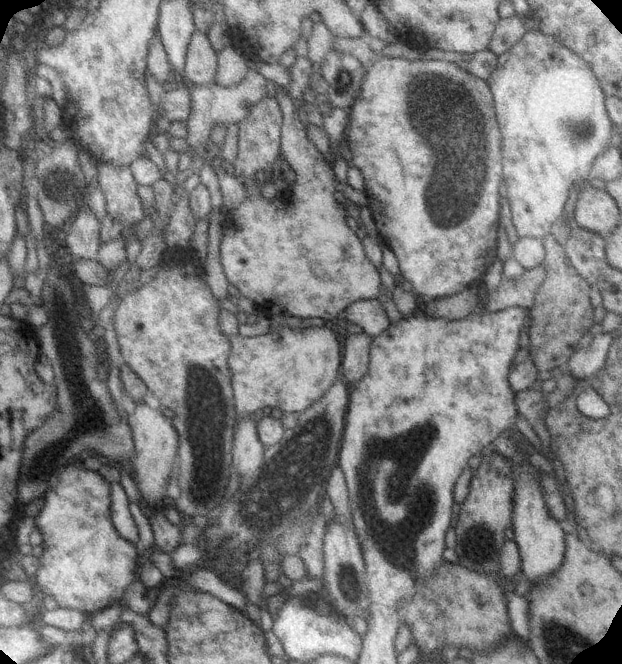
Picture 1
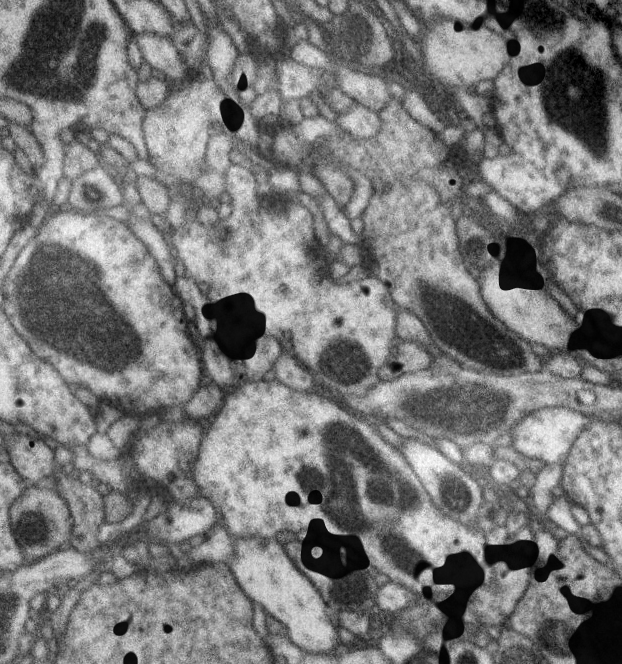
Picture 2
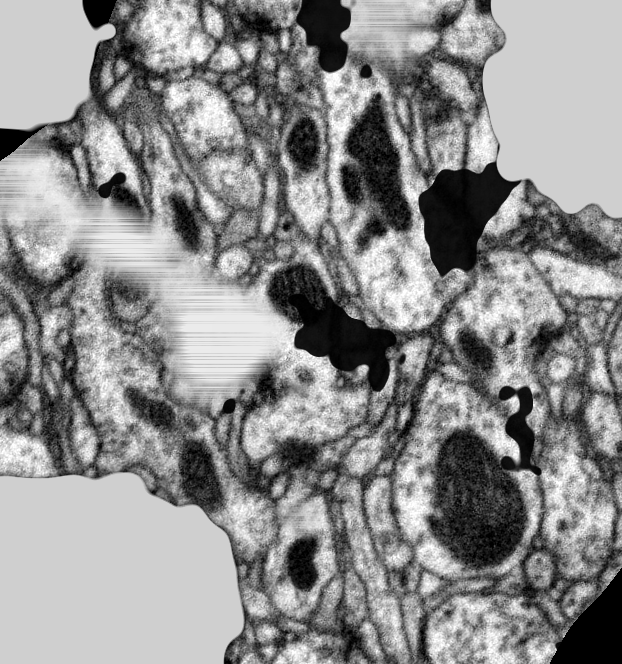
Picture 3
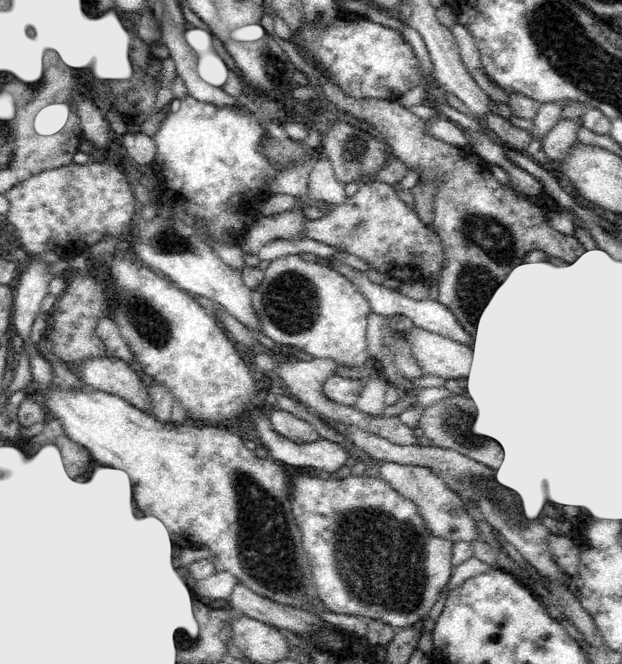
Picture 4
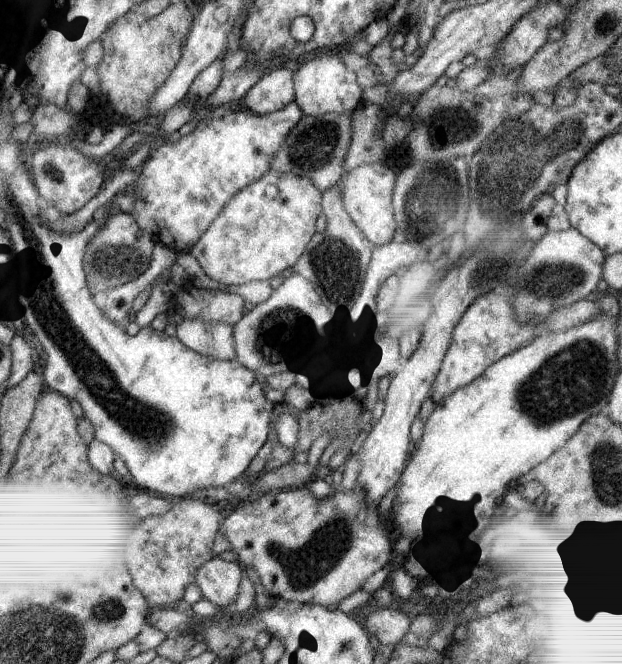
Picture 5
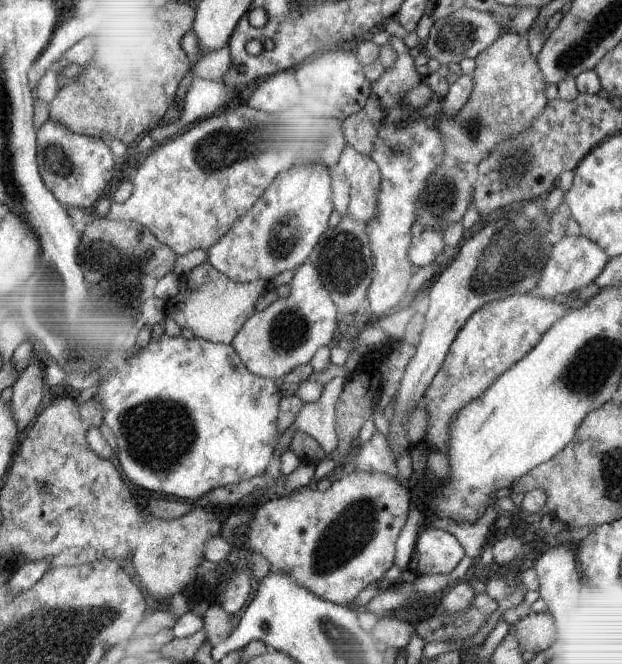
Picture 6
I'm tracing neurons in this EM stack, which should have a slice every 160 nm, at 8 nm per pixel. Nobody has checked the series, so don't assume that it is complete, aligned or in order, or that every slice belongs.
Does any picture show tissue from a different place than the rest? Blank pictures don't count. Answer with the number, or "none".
none

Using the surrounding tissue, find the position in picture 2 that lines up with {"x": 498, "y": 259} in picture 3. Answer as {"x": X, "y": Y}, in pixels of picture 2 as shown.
{"x": 209, "y": 507}

